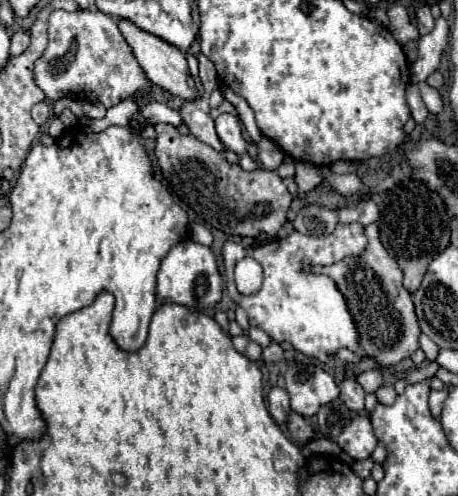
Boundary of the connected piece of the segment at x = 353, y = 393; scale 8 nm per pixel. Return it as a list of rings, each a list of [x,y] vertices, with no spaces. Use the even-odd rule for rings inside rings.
[[[344,379],[340,383],[340,397],[346,403],[348,409],[352,411],[362,411],[364,409],[364,389],[356,379]]]

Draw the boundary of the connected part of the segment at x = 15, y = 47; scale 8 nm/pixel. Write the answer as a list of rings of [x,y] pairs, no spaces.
[[[18,29],[14,35],[12,35],[12,45],[10,45],[10,55],[20,55],[30,43],[30,35],[22,29]]]

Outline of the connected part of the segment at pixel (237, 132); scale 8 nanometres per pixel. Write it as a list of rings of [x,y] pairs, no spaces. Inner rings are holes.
[[[230,113],[218,115],[216,117],[216,133],[226,149],[230,149],[238,155],[246,153],[246,139],[244,139],[240,123],[234,115],[230,115]]]

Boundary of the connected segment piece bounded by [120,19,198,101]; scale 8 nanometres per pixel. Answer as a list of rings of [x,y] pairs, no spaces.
[[[124,19],[120,21],[120,31],[124,33],[124,37],[126,37],[126,41],[130,43],[130,47],[132,47],[132,51],[134,51],[138,63],[142,65],[142,69],[146,71],[148,79],[150,79],[154,85],[170,91],[170,93],[176,95],[176,97],[182,97],[182,99],[186,99],[186,101],[194,101],[194,97],[196,97],[196,93],[198,93],[196,81],[194,81],[194,77],[190,75],[188,63],[186,63],[186,55],[184,55],[180,49],[168,45],[166,41],[162,41],[162,39],[146,33],[146,31],[142,31],[142,29],[138,29],[134,23],[124,21]]]

